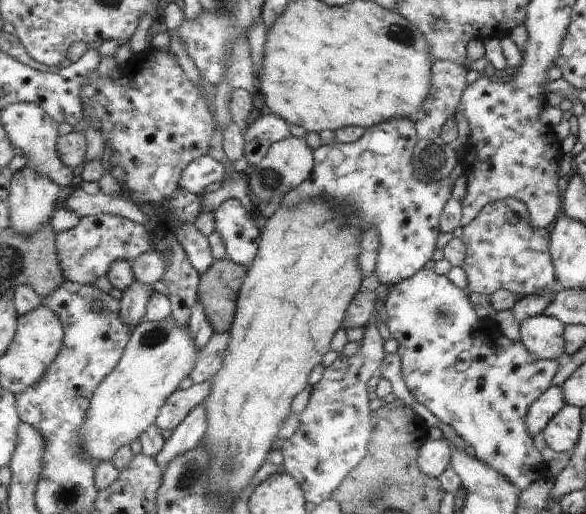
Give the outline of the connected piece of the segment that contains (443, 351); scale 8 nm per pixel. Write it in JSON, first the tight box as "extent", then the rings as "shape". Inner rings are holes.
{"extent":[384,266,560,493],"shape":[[[431,266],[393,286],[384,303],[390,335],[398,343],[402,377],[410,393],[440,422],[451,426],[458,436],[475,450],[475,456],[502,473],[524,493],[541,477],[551,478],[543,453],[534,447],[526,421],[530,407],[550,390],[560,371],[560,361],[536,359],[521,342],[510,341],[498,331],[492,319],[480,319],[468,295],[447,275],[438,275]]]}

